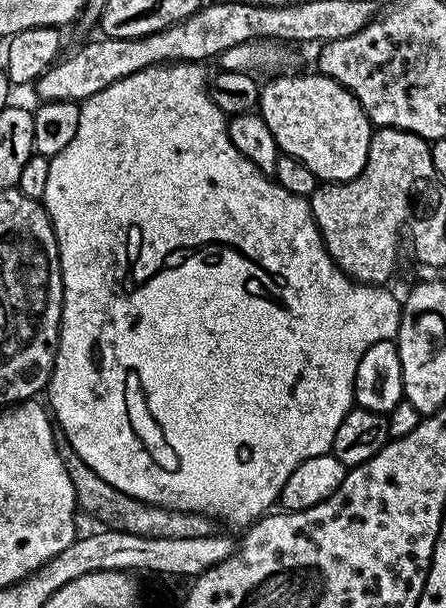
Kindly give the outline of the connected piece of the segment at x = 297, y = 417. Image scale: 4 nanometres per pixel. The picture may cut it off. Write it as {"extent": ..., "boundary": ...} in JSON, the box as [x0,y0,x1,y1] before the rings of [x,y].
{"extent":[41,62,403,528],"boundary":[[[198,62],[150,66],[141,72],[133,72],[133,76],[125,80],[117,80],[117,84],[109,84],[109,88],[97,92],[80,105],[81,124],[77,124],[77,136],[73,136],[73,140],[69,140],[69,144],[65,144],[65,148],[61,148],[61,152],[57,152],[50,159],[49,181],[45,184],[45,196],[41,201],[47,215],[51,217],[51,226],[55,229],[63,277],[63,311],[59,325],[59,347],[55,353],[51,381],[45,387],[45,395],[47,394],[46,401],[53,411],[54,421],[62,437],[63,434],[67,437],[66,445],[72,446],[77,456],[81,456],[81,460],[85,460],[85,464],[89,464],[89,468],[93,468],[93,472],[101,476],[101,480],[113,484],[113,488],[142,502],[151,502],[155,506],[167,506],[170,510],[198,510],[201,514],[218,516],[220,519],[223,517],[225,521],[232,522],[235,526],[246,528],[268,513],[274,507],[271,505],[279,502],[279,494],[285,488],[285,480],[289,480],[289,476],[293,476],[293,472],[297,472],[297,468],[305,464],[305,460],[331,453],[331,445],[337,436],[337,428],[341,428],[341,420],[345,420],[345,416],[353,409],[355,377],[357,364],[361,364],[361,356],[365,356],[365,352],[369,352],[373,344],[398,339],[403,312],[400,299],[398,297],[395,299],[387,291],[386,285],[355,282],[331,259],[315,223],[308,199],[293,196],[293,192],[286,190],[268,175],[262,174],[250,160],[241,156],[241,152],[235,147],[227,131],[228,115],[224,114],[207,94],[209,74],[203,70],[206,69]]]}

